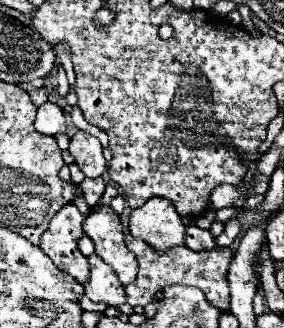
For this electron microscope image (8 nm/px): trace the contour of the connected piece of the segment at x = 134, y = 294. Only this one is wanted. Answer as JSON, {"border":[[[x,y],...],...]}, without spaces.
{"border":[[[128,236],[126,242],[128,242],[128,248],[134,252],[134,256],[138,260],[138,276],[136,276],[134,282],[130,282],[126,286],[128,304],[132,308],[146,306],[148,302],[154,300],[154,296],[158,296],[170,284],[186,284],[186,286],[200,288],[214,306],[228,310],[230,288],[228,288],[226,272],[228,272],[230,260],[234,256],[234,252],[230,248],[214,248],[214,250],[208,250],[208,252],[194,252],[186,246],[178,246],[178,248],[172,248],[172,252],[158,254],[146,242],[134,240],[132,236]]]}

